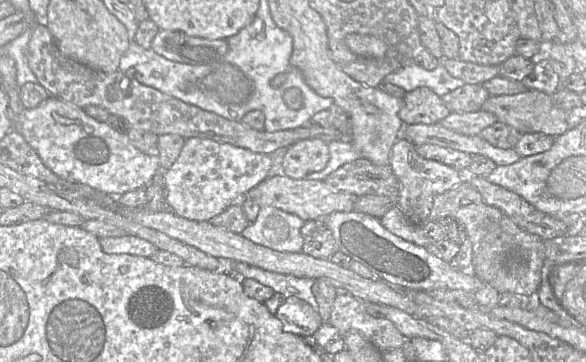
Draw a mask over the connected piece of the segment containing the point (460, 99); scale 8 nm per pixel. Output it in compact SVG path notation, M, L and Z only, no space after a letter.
M465 83L441 98L451 112L467 113L481 110L489 96L483 85Z

